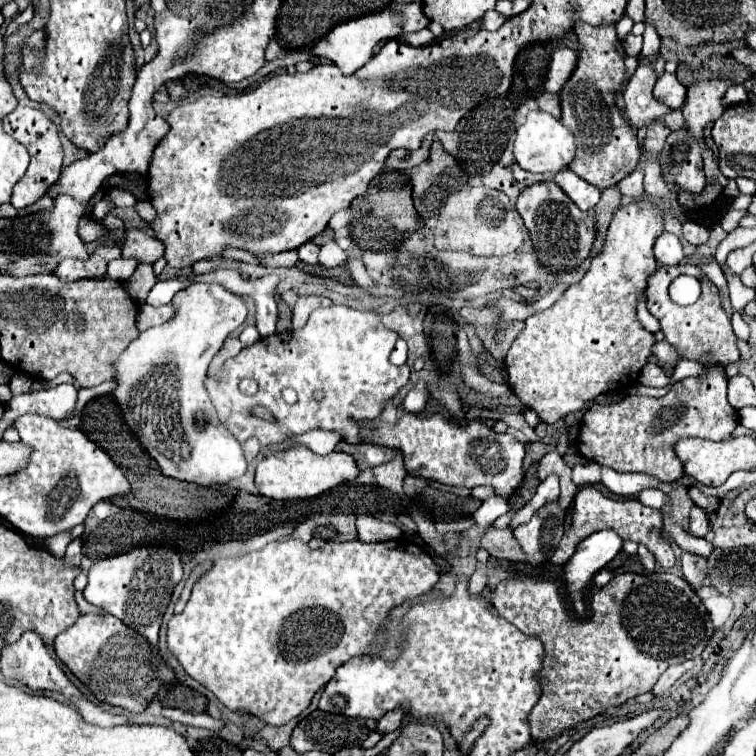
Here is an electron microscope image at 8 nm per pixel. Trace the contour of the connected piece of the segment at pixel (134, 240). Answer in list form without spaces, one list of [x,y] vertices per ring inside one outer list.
[[[131,229],[127,231],[127,241],[121,247],[123,249],[123,257],[129,259],[137,259],[137,263],[155,263],[157,259],[163,257],[165,247],[159,239],[155,239],[153,235],[139,231],[139,229]]]

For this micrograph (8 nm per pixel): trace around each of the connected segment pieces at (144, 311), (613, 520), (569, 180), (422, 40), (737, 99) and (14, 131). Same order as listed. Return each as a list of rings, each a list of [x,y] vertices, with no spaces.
[[[141,305],[139,307],[139,315],[137,315],[137,329],[145,331],[153,325],[161,325],[167,319],[173,317],[173,307],[171,305],[163,305],[163,307],[151,307],[151,305]]]
[[[579,489],[579,493],[575,495],[575,501],[573,501],[571,529],[565,531],[565,535],[563,535],[555,555],[551,557],[551,561],[555,565],[565,565],[569,561],[569,557],[573,555],[575,547],[579,545],[579,541],[583,541],[585,537],[589,537],[591,533],[597,533],[601,529],[611,529],[623,541],[629,539],[629,541],[643,543],[645,547],[649,547],[649,551],[653,553],[659,567],[671,569],[675,565],[675,553],[671,549],[671,541],[663,535],[661,525],[663,525],[661,511],[641,505],[641,501],[637,501],[637,499],[609,499],[603,493],[599,493],[597,489]]]
[[[559,171],[553,179],[565,193],[567,197],[581,209],[581,211],[589,211],[591,207],[595,207],[599,203],[599,195],[601,191],[597,187],[593,187],[587,181],[581,181],[581,177],[577,177],[573,171]]]
[[[423,29],[423,31],[417,31],[417,33],[403,33],[401,39],[409,45],[429,45],[431,43],[431,31],[429,29]]]
[[[733,85],[733,87],[729,87],[729,91],[727,91],[725,97],[723,97],[725,107],[727,107],[727,105],[733,105],[733,103],[741,103],[741,101],[747,101],[747,91],[745,91],[745,87],[743,87],[743,85]]]
[[[17,107],[13,113],[9,113],[3,121],[5,131],[15,137],[19,143],[23,143],[31,155],[31,163],[27,169],[27,175],[23,175],[19,179],[19,183],[13,187],[13,195],[11,195],[11,205],[15,209],[23,209],[33,205],[37,199],[41,199],[47,189],[59,179],[61,175],[61,167],[63,167],[63,147],[61,147],[61,139],[57,133],[57,127],[45,117],[43,111],[33,109],[33,107]]]

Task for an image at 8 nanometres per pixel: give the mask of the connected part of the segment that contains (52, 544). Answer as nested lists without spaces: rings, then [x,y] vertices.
[[[61,531],[61,533],[57,533],[57,535],[47,537],[47,539],[45,539],[45,547],[47,547],[51,553],[55,553],[57,557],[63,557],[69,541],[71,541],[71,531]]]

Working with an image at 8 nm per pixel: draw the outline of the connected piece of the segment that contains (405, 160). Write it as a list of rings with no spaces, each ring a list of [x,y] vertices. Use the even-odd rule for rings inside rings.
[[[427,135],[423,139],[423,145],[421,149],[417,151],[405,151],[405,149],[397,149],[397,151],[391,151],[389,159],[385,161],[385,167],[387,169],[399,169],[399,171],[409,171],[411,167],[423,163],[427,157],[429,157],[429,147],[431,147],[431,141],[433,137]]]

